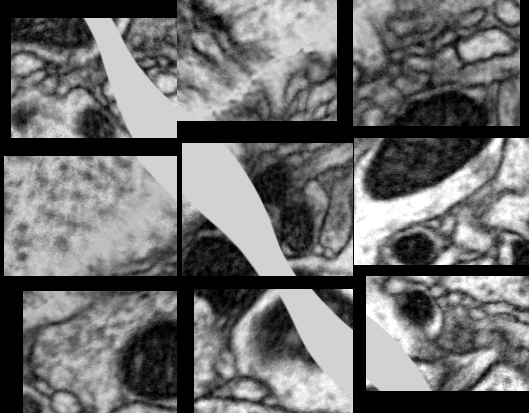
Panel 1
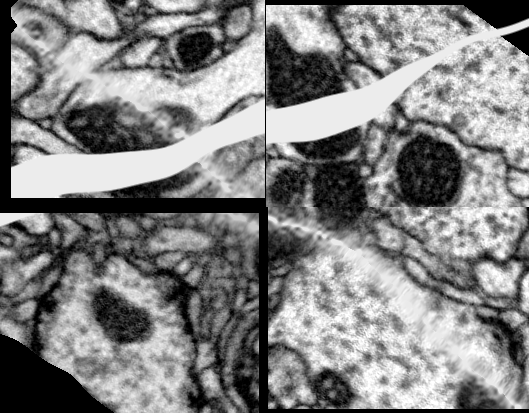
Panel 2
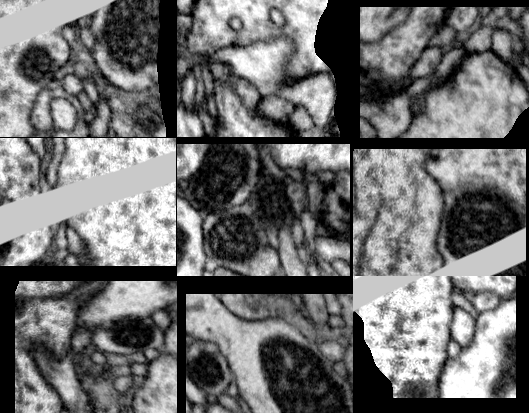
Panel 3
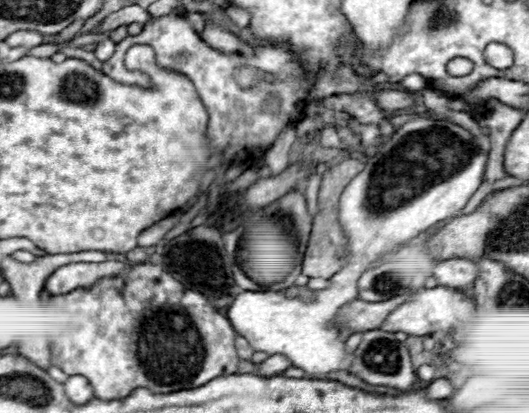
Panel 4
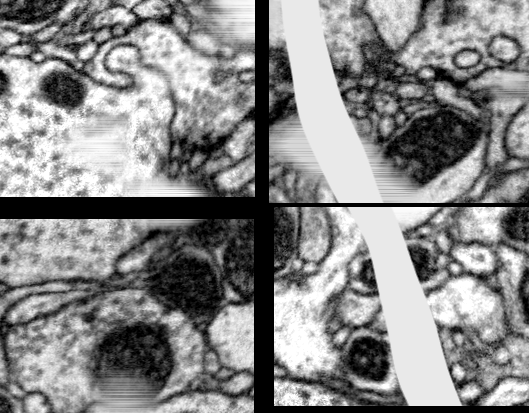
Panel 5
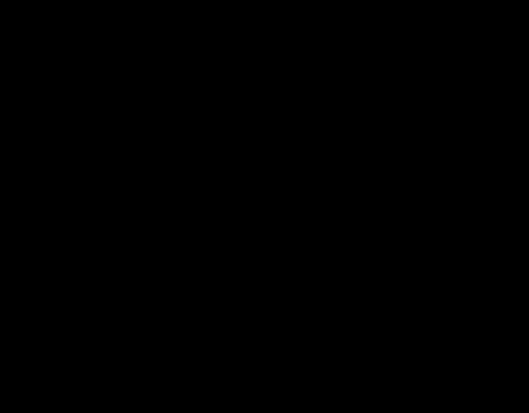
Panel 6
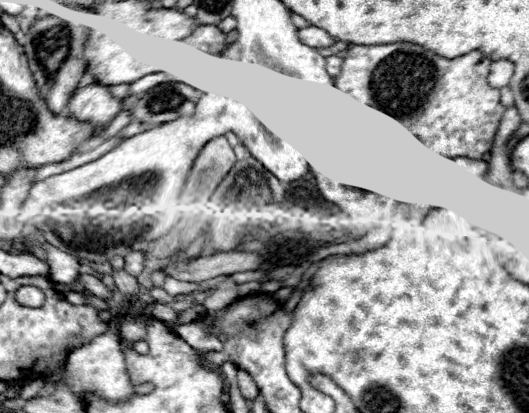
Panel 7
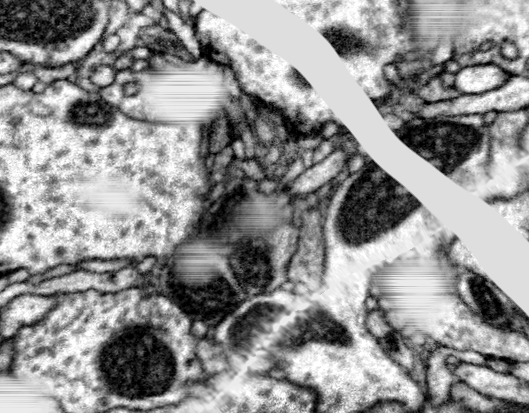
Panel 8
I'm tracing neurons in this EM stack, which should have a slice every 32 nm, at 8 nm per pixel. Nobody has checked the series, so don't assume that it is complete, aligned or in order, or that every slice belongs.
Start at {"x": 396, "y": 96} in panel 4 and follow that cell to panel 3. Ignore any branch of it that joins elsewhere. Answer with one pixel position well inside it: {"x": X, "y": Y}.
{"x": 188, "y": 85}

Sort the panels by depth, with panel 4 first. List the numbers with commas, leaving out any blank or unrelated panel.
4, 5, 7, 3, 1, 8, 2

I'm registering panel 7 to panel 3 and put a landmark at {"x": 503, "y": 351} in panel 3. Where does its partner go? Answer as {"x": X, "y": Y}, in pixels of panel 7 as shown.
{"x": 289, "y": 64}

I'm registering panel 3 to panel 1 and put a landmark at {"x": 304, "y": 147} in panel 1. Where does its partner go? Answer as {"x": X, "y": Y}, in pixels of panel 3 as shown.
{"x": 310, "y": 252}

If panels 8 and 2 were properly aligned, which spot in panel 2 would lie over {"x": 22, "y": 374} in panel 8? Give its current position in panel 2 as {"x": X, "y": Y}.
{"x": 521, "y": 218}

